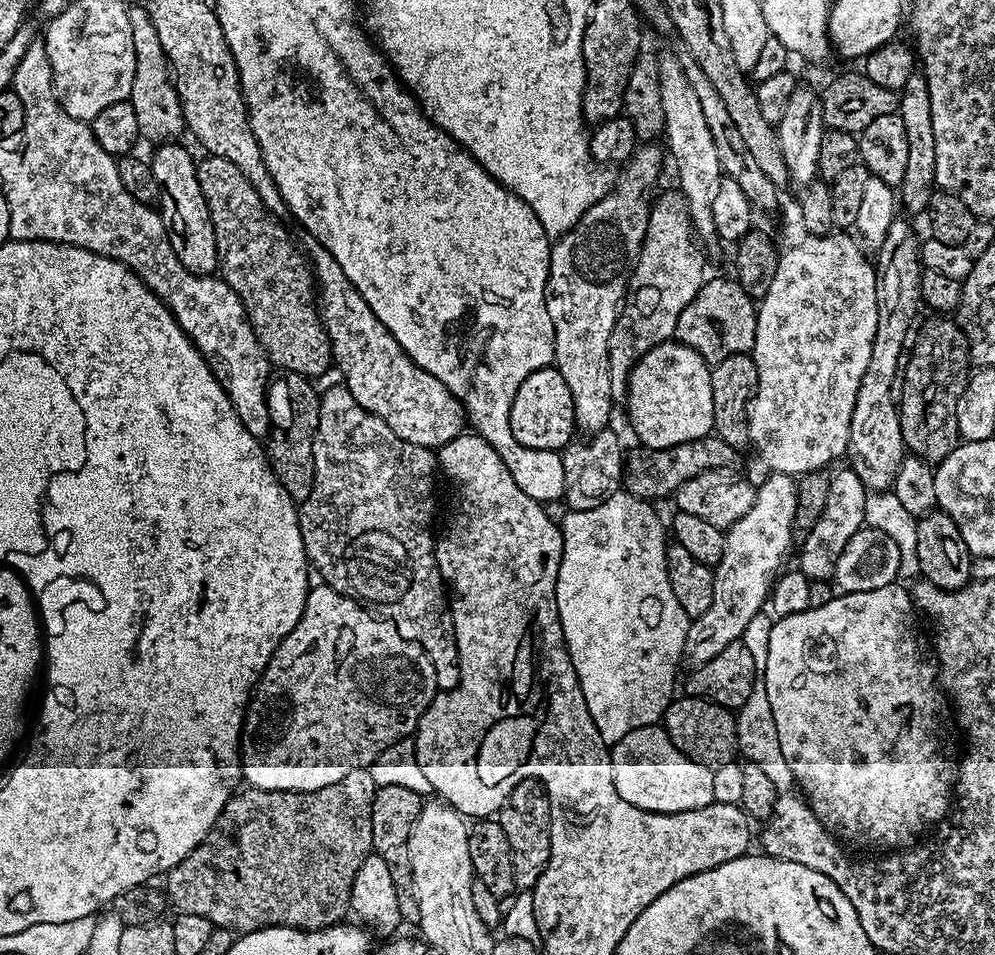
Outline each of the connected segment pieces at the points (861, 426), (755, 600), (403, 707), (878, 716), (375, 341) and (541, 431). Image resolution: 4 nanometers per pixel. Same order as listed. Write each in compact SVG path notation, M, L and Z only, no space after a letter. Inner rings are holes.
M897 218L890 222L890 230L886 230L886 238L878 250L878 256L880 256L876 278L878 326L874 334L872 357L866 366L866 374L862 378L860 389L858 390L858 398L856 399L854 414L850 422L850 438L848 439L848 451L846 453L847 463L856 471L858 478L862 478L864 487L873 493L883 492L895 485L896 475L906 455L904 439L902 438L902 426L900 425L900 409L897 397L894 395L894 388L892 392L892 383L895 380L897 383L898 373L902 368L902 357L905 355L906 345L910 340L910 333L917 323L916 315L919 314L920 308L922 309L920 298L920 274L922 271L920 250L921 241L919 239L916 240L916 232L912 229L911 222L903 220L903 218Z
M773 474L763 481L756 489L756 501L742 516L738 522L724 534L724 550L719 563L714 566L713 574L713 601L706 614L693 619L687 625L684 634L684 655L683 663L689 664L689 669L695 670L718 657L726 646L730 646L735 640L741 639L744 631L750 626L752 619L761 615L763 606L769 599L774 581L778 573L785 567L784 559L792 548L792 531L798 528L796 511L798 510L798 484L793 477Z
M320 583L316 587L309 587L306 606L302 610L302 618L292 625L292 633L285 640L279 641L276 646L276 655L268 660L267 666L260 679L256 681L255 689L244 709L244 723L240 729L240 746L238 755L242 765L242 776L253 788L261 788L267 792L313 792L322 790L350 774L355 768L368 768L385 755L384 752L395 740L403 736L411 737L420 724L420 715L430 707L432 700L438 694L434 666L413 640L402 638L402 634L391 620L385 620L373 614L363 603L343 596L338 590Z
M893 582L878 590L836 594L826 606L808 608L802 614L781 616L773 623L768 649L762 653L762 679L766 686L766 698L770 698L770 708L774 710L778 746L782 750L782 758L786 758L786 766L790 766L793 781L798 788L800 784L799 791L804 799L833 836L849 845L880 848L876 850L903 850L915 845L923 837L920 835L927 828L934 827L947 814L948 807L953 807L954 785L958 779L957 765L954 760L952 764L951 758L944 753L944 744L940 741L940 727L944 724L940 717L940 707L946 704L946 700L938 687L938 668L930 656L928 661L928 656L920 645L920 632L916 629L916 601L912 599L907 587L899 588L898 585L899 583Z
M309 239L307 243L306 259L312 270L315 287L318 289L320 322L332 344L335 367L340 368L344 375L343 387L348 388L350 394L354 394L354 398L367 412L372 412L378 418L382 418L382 422L386 422L386 426L390 426L390 430L394 430L398 438L414 446L439 450L446 442L461 435L465 431L464 424L466 425L464 405L454 394L450 394L450 390L446 390L446 386L442 386L442 382L438 382L438 378L434 378L434 374L422 370L422 366L415 364L406 354L406 350L398 346L390 330L386 330L386 326L378 322L366 298L362 298L362 294L350 282L350 278L346 278L342 266L334 262L330 252L314 239Z
M555 366L534 370L534 374L530 374L530 378L526 378L522 382L522 386L518 386L518 394L514 394L514 402L510 406L508 431L514 434L514 438L522 446L534 450L555 452L567 448L572 443L574 433L577 431L576 419L574 418L574 402L570 398L570 386L566 386L566 378L562 378L562 374Z

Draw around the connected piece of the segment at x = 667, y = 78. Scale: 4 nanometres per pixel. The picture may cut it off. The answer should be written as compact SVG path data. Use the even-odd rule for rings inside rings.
M675 54L659 57L658 75L660 77L660 105L664 115L662 136L668 139L667 151L670 160L676 163L678 185L692 220L695 235L716 236L714 230L714 198L718 195L718 186L722 179L722 169L718 162L718 150L714 146L714 138L710 138L710 126L706 126L706 118L702 114L702 106L694 95L694 86L690 86L690 78L680 65Z

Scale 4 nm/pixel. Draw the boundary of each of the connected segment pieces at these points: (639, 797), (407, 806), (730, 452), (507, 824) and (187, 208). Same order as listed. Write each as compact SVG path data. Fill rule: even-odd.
M660 726L635 728L611 745L614 786L626 802L647 812L698 810L714 801L714 771L682 754Z
M382 786L376 789L374 798L374 810L370 818L372 827L372 847L375 855L386 862L390 869L390 878L394 878L394 890L398 890L398 910L400 919L405 925L419 925L420 911L418 910L418 898L414 890L414 878L410 866L410 832L414 822L420 813L422 803L421 793L414 790L406 790L404 786Z
M715 434L669 448L636 446L633 452L627 453L622 484L627 495L636 496L645 502L657 502L656 500L662 499L663 496L671 497L682 485L690 482L690 478L698 478L698 474L735 469L740 455L734 446L730 446L721 436Z
M521 779L521 784L512 788L508 796L508 808L501 810L498 821L506 832L514 858L515 884L517 889L531 890L536 887L538 878L543 874L550 858L550 802L548 791L538 780Z
M169 142L161 144L155 149L156 153L150 157L152 173L160 187L159 211L164 218L164 228L168 231L168 241L182 266L199 276L210 276L217 271L220 263L216 235L214 234L214 222L210 218L210 210L206 206L206 198L202 194L202 186L198 182L196 173L197 161L183 148L183 143Z

